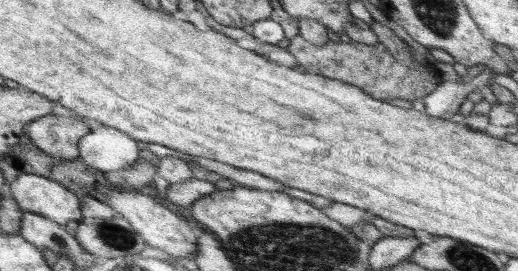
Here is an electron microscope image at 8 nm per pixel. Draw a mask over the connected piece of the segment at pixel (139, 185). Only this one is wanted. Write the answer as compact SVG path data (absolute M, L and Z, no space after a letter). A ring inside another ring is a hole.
M139 158L125 169L104 172L104 176L115 188L129 192L139 192L146 190L148 185L154 182L153 176L156 171L156 167L151 162Z

